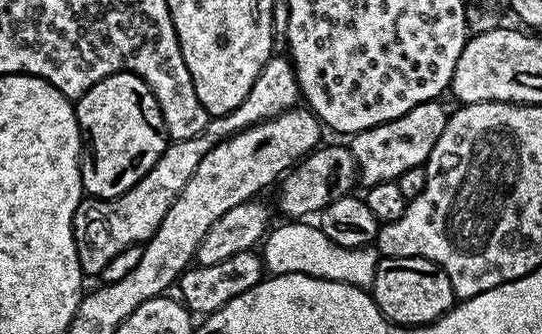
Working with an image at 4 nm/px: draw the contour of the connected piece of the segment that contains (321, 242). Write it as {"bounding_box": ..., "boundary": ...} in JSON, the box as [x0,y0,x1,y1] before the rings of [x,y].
{"bounding_box":[260,219,380,290],"boundary":[[[290,219],[286,225],[278,225],[267,232],[260,245],[260,256],[267,274],[280,275],[312,275],[320,279],[328,279],[336,283],[348,283],[358,289],[369,290],[374,284],[376,267],[380,254],[373,244],[356,247],[344,247],[328,239],[317,224],[305,225],[302,219]]]}

